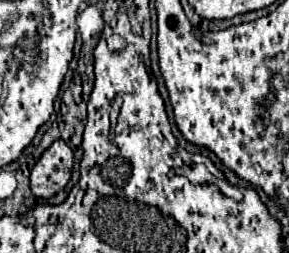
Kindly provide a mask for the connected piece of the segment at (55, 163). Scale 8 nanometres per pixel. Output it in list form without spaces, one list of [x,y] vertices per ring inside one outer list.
[[[63,139],[53,141],[53,145],[41,155],[41,159],[31,169],[31,191],[35,197],[49,199],[61,191],[71,179],[73,151]]]

